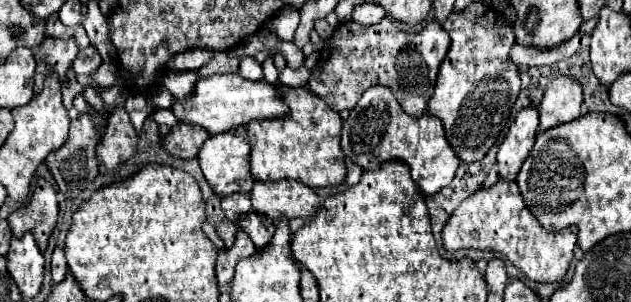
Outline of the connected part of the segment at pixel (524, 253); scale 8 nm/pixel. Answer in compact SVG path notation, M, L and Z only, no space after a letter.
M497 182L491 188L481 188L471 198L463 200L443 228L443 248L449 252L461 248L491 250L503 254L513 266L517 266L525 278L535 282L561 282L573 260L573 248L577 244L577 228L569 226L563 232L547 232L537 218L525 210L525 202L515 182Z

